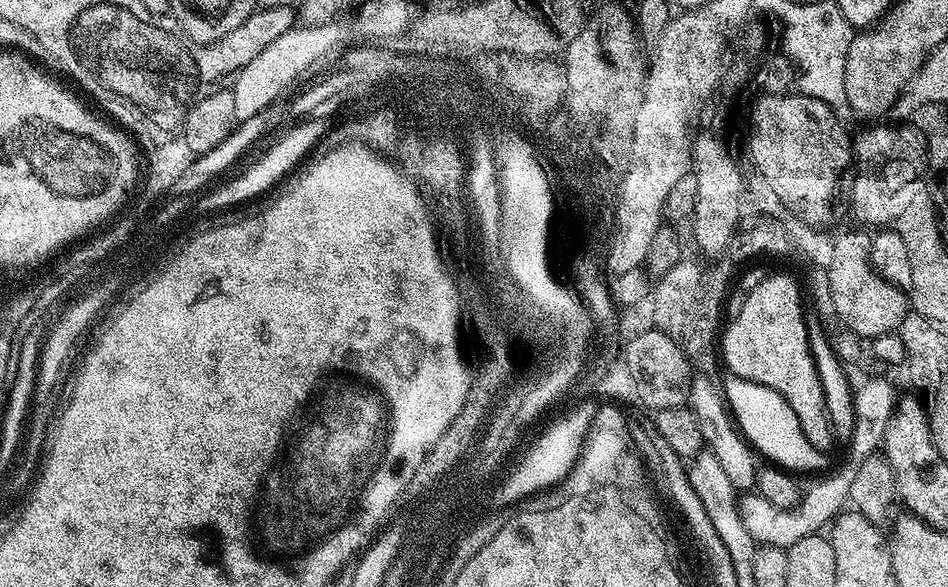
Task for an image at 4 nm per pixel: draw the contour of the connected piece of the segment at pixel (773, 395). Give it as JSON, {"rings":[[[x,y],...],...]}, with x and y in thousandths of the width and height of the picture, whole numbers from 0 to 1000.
{"rings":[[[772,635],[763,649],[764,673],[777,727],[802,773],[804,770],[813,782],[813,789],[833,804],[865,804],[870,799],[868,796],[874,779],[854,756],[838,698],[833,697],[832,687],[820,666]]]}

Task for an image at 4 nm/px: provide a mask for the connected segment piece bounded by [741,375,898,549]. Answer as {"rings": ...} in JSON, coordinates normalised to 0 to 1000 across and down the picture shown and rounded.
{"rings":[[[936,639],[921,641],[912,646],[910,649],[912,654],[908,661],[902,663],[903,731],[899,734],[897,751],[899,772],[883,804],[878,804],[874,811],[862,809],[860,813],[862,818],[852,833],[850,830],[847,833],[844,850],[835,865],[822,865],[801,842],[789,842],[784,847],[782,872],[787,899],[797,918],[799,928],[815,927],[831,935],[838,923],[842,923],[842,917],[859,913],[872,901],[886,877],[888,867],[896,857],[897,821],[901,821],[905,794],[931,758],[937,722],[946,700],[947,670],[945,671],[944,658],[937,646]]]}

